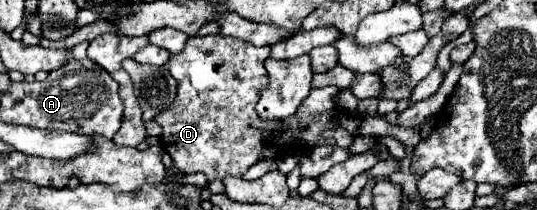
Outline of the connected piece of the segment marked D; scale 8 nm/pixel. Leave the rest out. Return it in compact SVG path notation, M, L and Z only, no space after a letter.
M209 34L209 36L191 36L185 42L185 48L177 54L171 54L165 68L177 80L177 98L173 104L155 116L155 122L163 128L161 144L169 152L175 168L181 172L193 174L203 172L209 182L215 178L223 180L227 174L241 176L245 174L259 158L259 140L263 132L251 128L249 122L257 118L255 104L259 100L259 90L267 84L267 70L264 62L271 52L270 46L253 46L239 38Z

